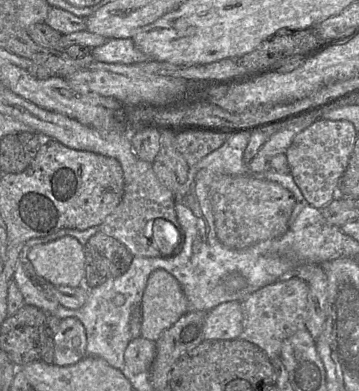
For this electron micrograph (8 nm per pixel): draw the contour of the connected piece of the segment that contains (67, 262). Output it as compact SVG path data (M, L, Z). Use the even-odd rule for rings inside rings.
M65 236L35 246L27 250L24 256L30 261L36 274L54 286L84 285L84 247L73 237Z

